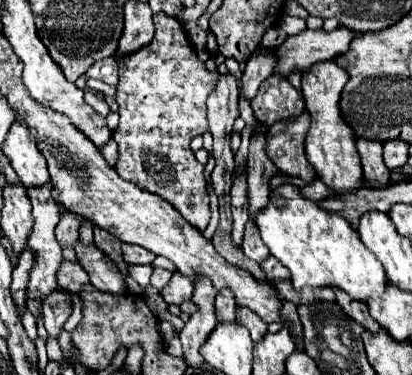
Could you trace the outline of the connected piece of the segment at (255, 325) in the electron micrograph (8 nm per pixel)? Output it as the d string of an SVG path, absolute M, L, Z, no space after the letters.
M246 307L236 309L236 323L244 325L244 327L250 331L250 335L252 335L252 341L254 341L254 343L262 341L262 337L268 333L268 329L266 329L268 325L264 325L264 323L256 317L256 313L246 311Z

